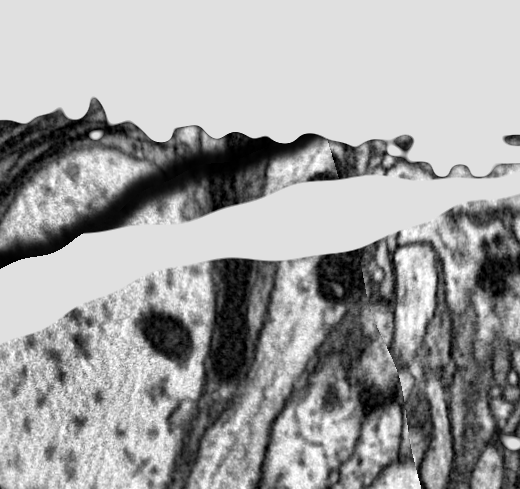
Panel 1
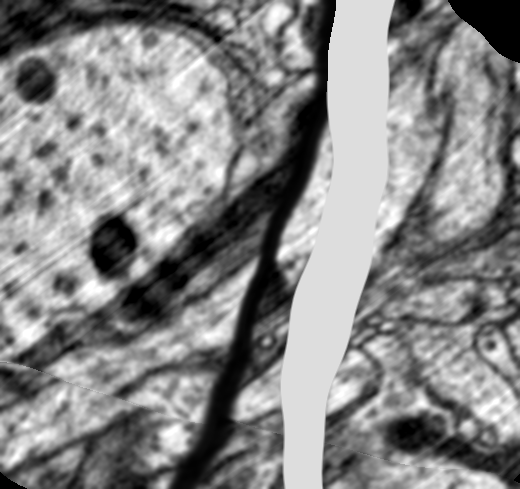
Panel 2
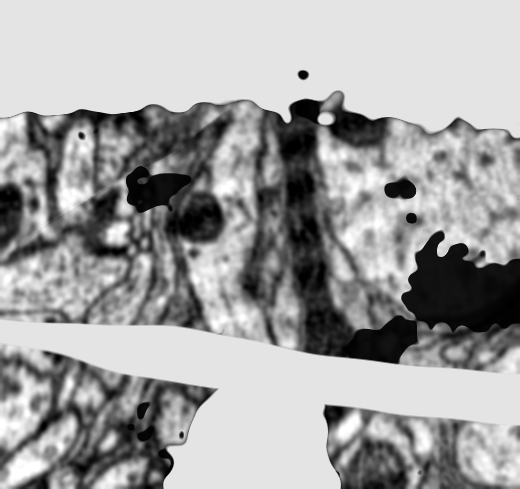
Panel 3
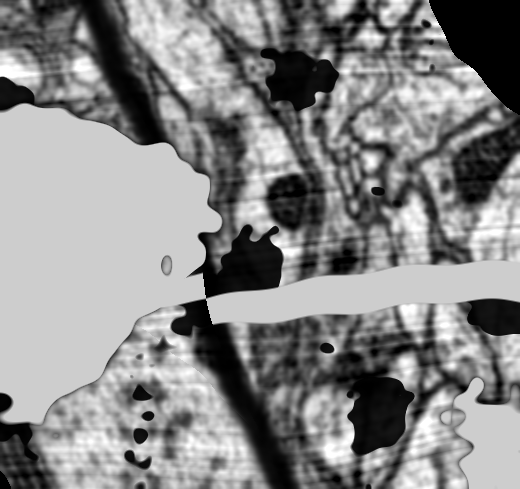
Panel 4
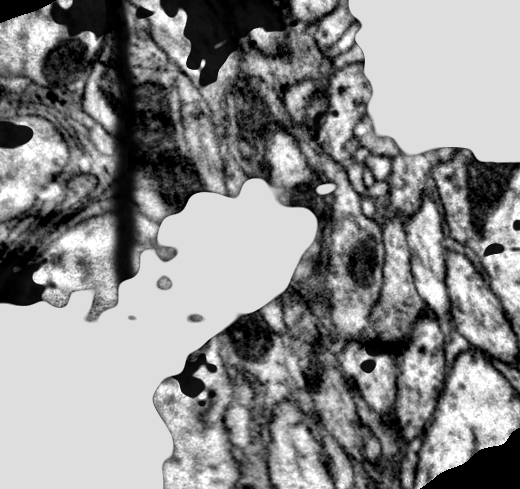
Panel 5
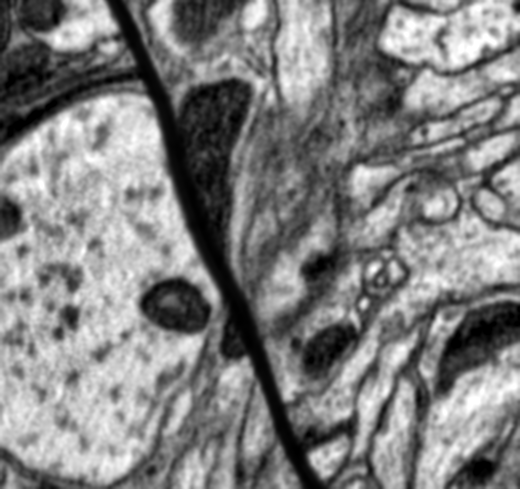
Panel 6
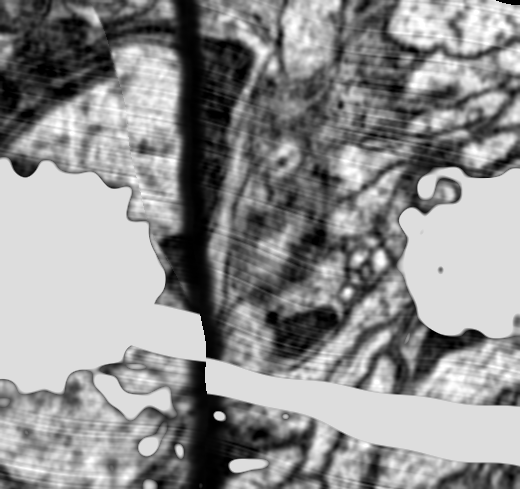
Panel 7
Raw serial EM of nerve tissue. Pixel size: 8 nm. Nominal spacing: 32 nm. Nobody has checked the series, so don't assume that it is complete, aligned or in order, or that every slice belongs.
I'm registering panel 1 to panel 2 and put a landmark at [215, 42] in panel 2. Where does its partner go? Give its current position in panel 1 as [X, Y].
[123, 134]

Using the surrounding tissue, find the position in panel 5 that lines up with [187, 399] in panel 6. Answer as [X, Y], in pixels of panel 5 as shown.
[237, 410]

